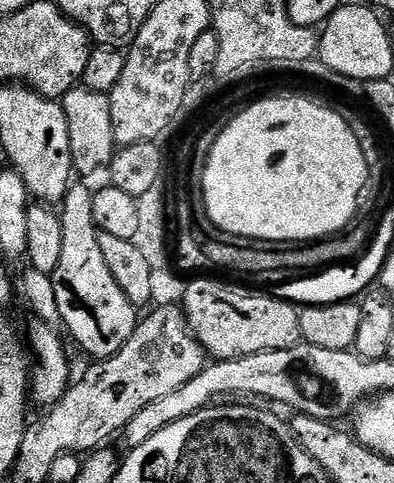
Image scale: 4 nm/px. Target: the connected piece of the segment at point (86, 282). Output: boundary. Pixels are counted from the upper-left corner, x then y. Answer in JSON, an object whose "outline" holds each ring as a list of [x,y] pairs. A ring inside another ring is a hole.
{"outline":[[[74,183],[61,200],[59,216],[63,223],[63,252],[59,267],[55,267],[51,276],[64,332],[73,336],[74,343],[89,359],[105,361],[131,339],[139,320],[139,309],[123,293],[99,251],[93,194],[92,188]]]}

